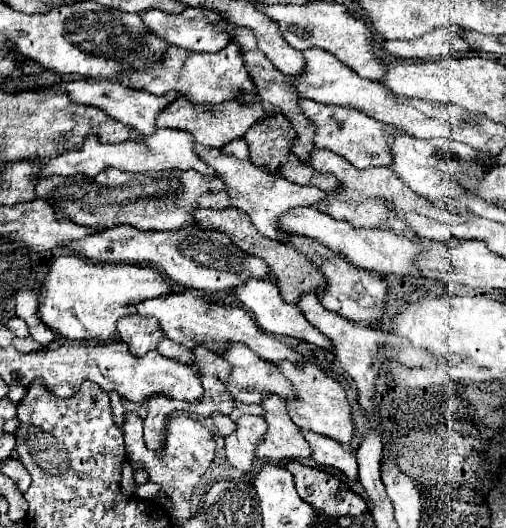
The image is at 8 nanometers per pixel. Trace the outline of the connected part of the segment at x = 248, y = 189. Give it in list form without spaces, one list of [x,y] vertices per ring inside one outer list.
[[[196,145],[196,155],[200,155],[200,159],[204,159],[204,163],[208,163],[216,171],[216,177],[224,183],[224,191],[210,191],[208,195],[202,195],[200,207],[214,207],[214,209],[236,207],[244,211],[252,219],[252,225],[260,231],[260,235],[266,235],[268,239],[278,239],[284,243],[288,233],[278,227],[278,217],[282,213],[294,207],[312,207],[326,197],[326,193],[320,191],[318,187],[302,187],[282,177],[270,175],[266,169],[256,167],[252,161],[238,161],[234,157],[222,155],[220,149]]]

